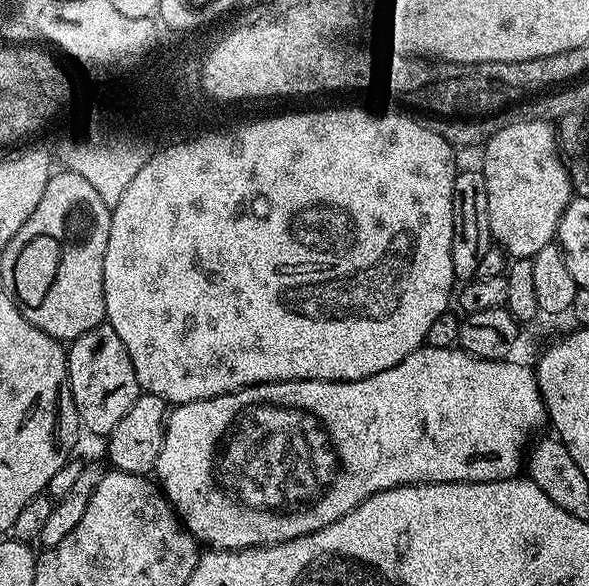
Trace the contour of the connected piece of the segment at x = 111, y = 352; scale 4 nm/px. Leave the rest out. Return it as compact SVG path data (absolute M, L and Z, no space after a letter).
M108 324L92 328L69 343L66 367L81 429L109 436L112 428L116 428L116 424L120 424L122 417L127 414L128 408L136 404L140 393L132 356L128 356L124 340L120 340L120 336L116 336L116 332Z

